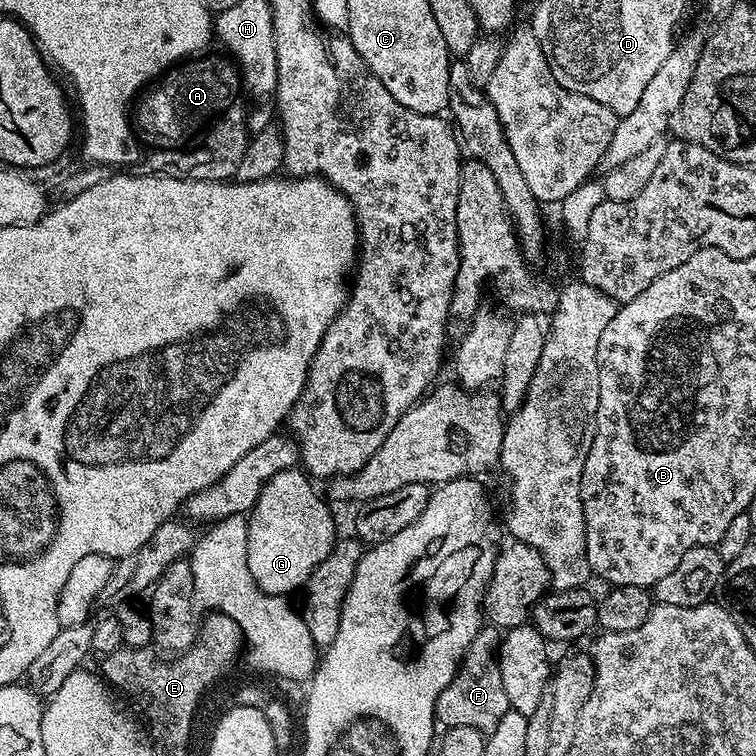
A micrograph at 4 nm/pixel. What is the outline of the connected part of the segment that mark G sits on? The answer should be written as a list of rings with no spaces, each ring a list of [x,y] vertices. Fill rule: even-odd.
[[[299,467],[290,470],[282,470],[282,474],[274,474],[266,486],[262,486],[262,492],[258,494],[256,505],[247,513],[248,529],[246,530],[246,566],[250,566],[250,574],[254,582],[263,592],[269,592],[271,596],[287,597],[288,592],[299,589],[307,584],[308,575],[315,570],[318,562],[330,554],[330,550],[336,545],[338,533],[336,533],[336,520],[332,517],[329,501],[323,495],[320,496],[312,489],[313,481]]]

